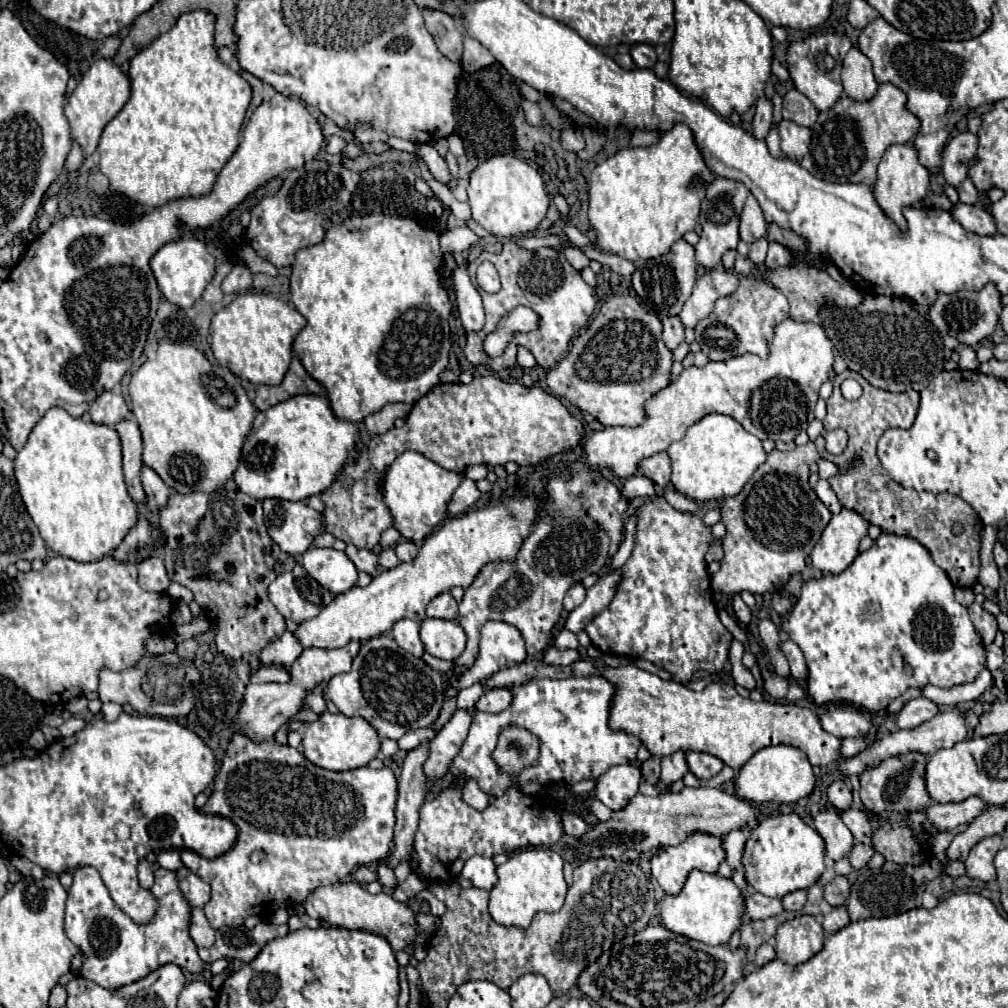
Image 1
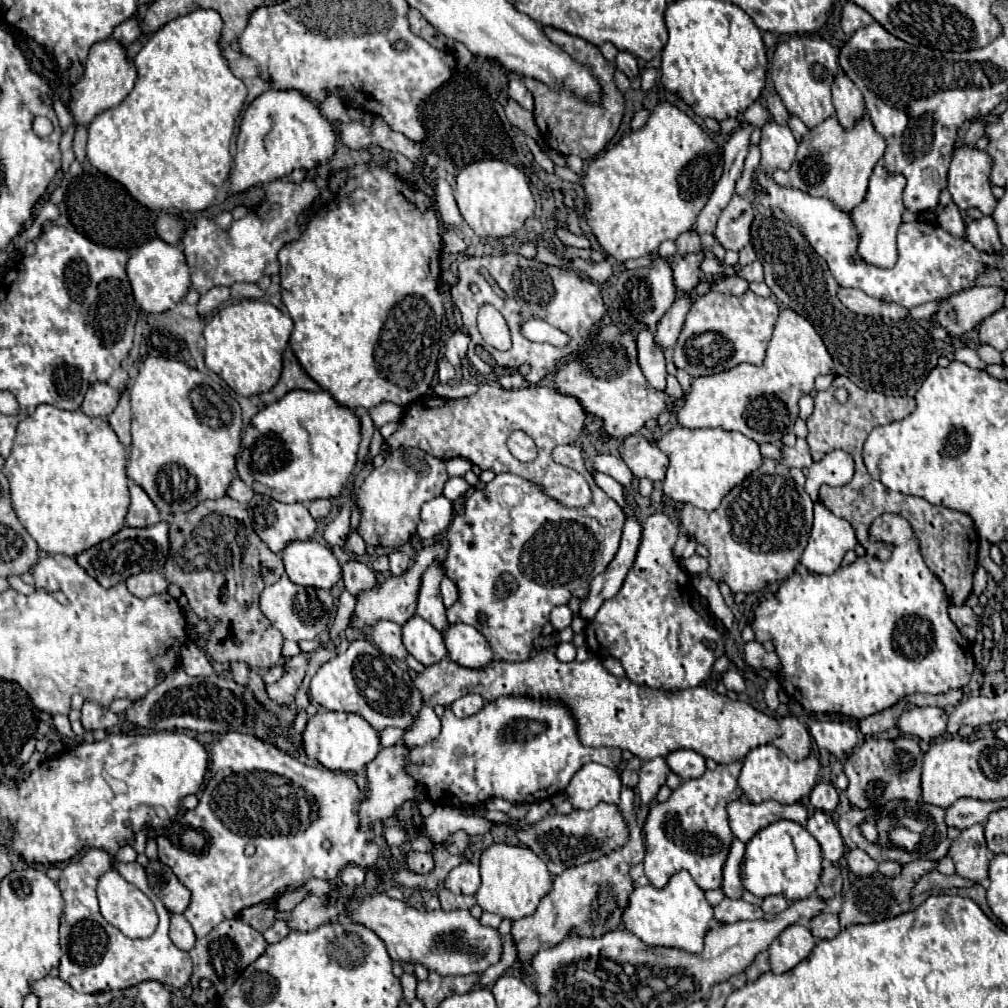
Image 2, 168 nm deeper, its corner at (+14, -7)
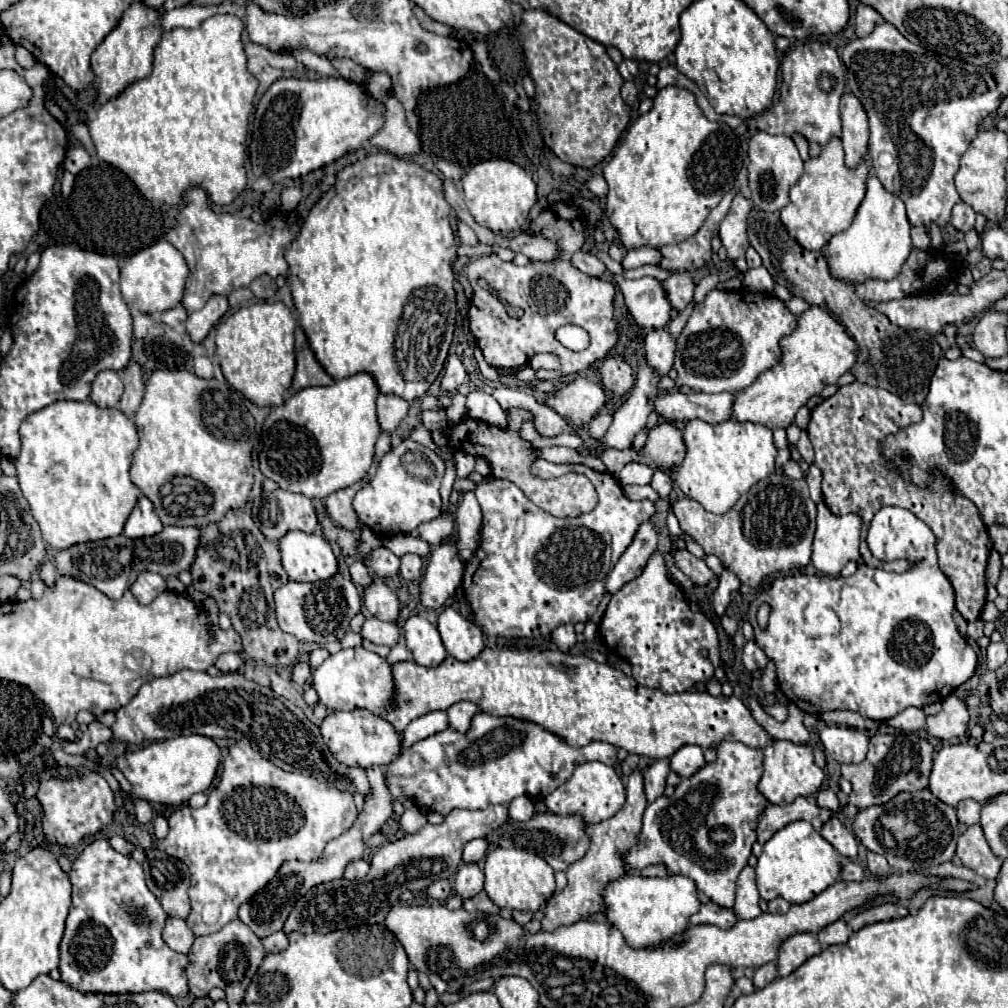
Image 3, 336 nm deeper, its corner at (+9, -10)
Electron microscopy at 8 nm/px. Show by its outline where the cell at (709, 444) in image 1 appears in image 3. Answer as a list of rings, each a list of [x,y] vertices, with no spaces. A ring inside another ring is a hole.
[[[689,420],[683,432],[687,456],[675,476],[675,482],[685,496],[697,500],[707,512],[729,512],[741,494],[775,470],[777,448],[773,444],[773,432],[763,424],[727,420],[711,426],[703,420]]]

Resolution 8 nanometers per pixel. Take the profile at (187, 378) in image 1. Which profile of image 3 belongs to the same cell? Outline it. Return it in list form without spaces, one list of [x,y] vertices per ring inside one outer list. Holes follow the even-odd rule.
[[[155,370],[147,380],[147,390],[135,412],[141,444],[135,450],[131,480],[153,502],[165,526],[203,528],[219,522],[229,510],[245,506],[253,490],[251,452],[255,444],[255,420],[245,406],[245,398],[227,382],[203,380],[187,370]]]

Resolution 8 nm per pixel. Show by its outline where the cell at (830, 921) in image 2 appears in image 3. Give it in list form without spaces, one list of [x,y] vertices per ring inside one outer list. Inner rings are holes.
[[[837,920],[829,926],[825,926],[817,936],[819,936],[821,946],[827,948],[827,946],[833,946],[833,944],[845,944],[851,934],[853,934],[853,930],[843,920]]]

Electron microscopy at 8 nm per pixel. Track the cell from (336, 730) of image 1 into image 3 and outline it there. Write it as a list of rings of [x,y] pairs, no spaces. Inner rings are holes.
[[[355,708],[349,712],[331,712],[321,724],[323,738],[331,748],[333,756],[347,766],[369,768],[373,764],[387,766],[401,756],[401,734],[383,718],[365,708]]]

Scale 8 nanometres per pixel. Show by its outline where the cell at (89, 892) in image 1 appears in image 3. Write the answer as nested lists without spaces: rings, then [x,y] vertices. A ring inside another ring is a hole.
[[[95,840],[91,844],[87,844],[83,848],[83,852],[75,858],[73,862],[73,868],[69,872],[69,878],[71,878],[71,884],[73,884],[73,908],[69,910],[69,916],[67,916],[67,926],[65,926],[65,934],[63,934],[63,940],[61,940],[61,946],[59,946],[59,972],[61,972],[61,980],[65,984],[69,984],[71,988],[79,990],[79,992],[101,992],[101,994],[127,994],[127,992],[147,992],[147,990],[157,990],[157,992],[163,992],[163,994],[169,994],[173,998],[183,998],[189,994],[189,988],[187,988],[187,978],[185,978],[185,968],[187,968],[187,956],[185,954],[179,954],[179,952],[173,952],[161,938],[161,928],[163,928],[163,922],[167,920],[167,914],[163,912],[159,900],[151,894],[151,890],[145,886],[145,874],[143,874],[143,868],[141,864],[137,864],[133,858],[129,856],[123,856],[119,852],[115,852],[107,840]],[[133,910],[141,910],[143,912],[143,922],[141,922],[141,916],[135,916]]]

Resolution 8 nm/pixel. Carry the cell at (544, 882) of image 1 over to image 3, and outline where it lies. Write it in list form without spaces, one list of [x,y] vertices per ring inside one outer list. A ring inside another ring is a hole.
[[[495,848],[487,854],[483,872],[485,872],[485,892],[499,908],[537,912],[541,904],[545,904],[545,900],[549,900],[555,890],[553,868],[541,856],[531,854],[527,850]]]

